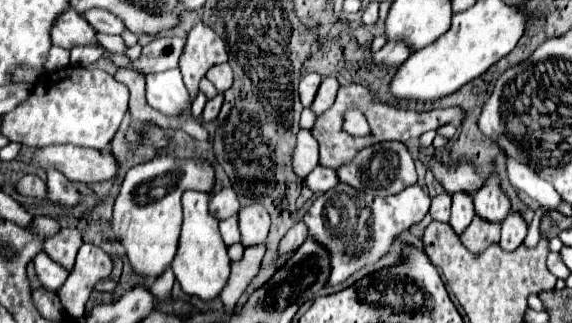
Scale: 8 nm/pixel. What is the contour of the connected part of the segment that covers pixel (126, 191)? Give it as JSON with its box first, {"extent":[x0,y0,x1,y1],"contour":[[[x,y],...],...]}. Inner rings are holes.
{"extent":[112,154,214,278],"contour":[[[156,154],[152,160],[132,166],[120,186],[114,202],[112,228],[122,242],[126,256],[140,276],[156,278],[170,266],[182,226],[180,198],[186,190],[198,190],[212,194],[214,170],[200,158],[178,158],[174,154]]]}

